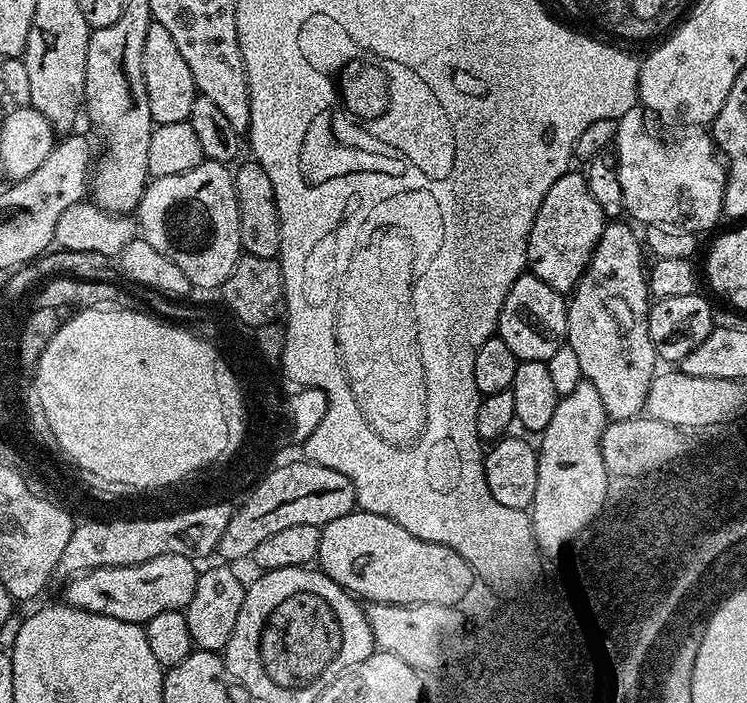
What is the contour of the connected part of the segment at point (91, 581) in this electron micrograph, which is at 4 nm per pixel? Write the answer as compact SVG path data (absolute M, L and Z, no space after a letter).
M162 554L134 566L106 566L83 572L67 581L63 599L73 608L106 614L110 618L122 618L122 622L145 625L154 614L166 610L181 611L194 598L194 586L198 575L197 561L182 554Z

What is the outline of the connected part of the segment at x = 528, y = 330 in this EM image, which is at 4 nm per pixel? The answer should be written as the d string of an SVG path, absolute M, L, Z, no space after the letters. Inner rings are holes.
M528 270L516 279L514 286L510 286L502 302L498 334L502 342L514 350L517 360L546 362L568 339L567 317L568 302L565 293L554 290L554 286L546 286L542 278Z

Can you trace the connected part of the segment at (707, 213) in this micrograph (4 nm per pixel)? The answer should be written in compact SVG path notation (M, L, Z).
M635 107L626 110L616 121L614 167L618 186L622 186L625 213L629 217L632 215L633 221L641 220L644 226L672 224L679 221L676 219L684 200L684 212L688 217L682 220L683 228L697 234L710 231L724 216L724 183L728 181L726 165L715 140L707 131L696 130L681 144L663 144L648 129L643 115L645 113Z

